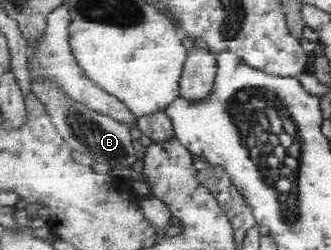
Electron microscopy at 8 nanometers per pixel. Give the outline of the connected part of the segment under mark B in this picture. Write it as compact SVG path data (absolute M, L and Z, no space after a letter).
M36 80L32 82L32 92L38 96L50 113L50 118L57 125L62 139L73 151L88 153L96 163L106 163L110 168L123 165L129 168L136 155L134 139L130 135L130 126L122 124L106 115L93 111L92 108L72 99L54 80Z

